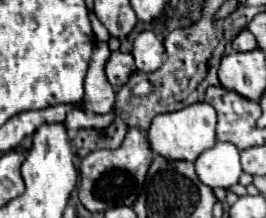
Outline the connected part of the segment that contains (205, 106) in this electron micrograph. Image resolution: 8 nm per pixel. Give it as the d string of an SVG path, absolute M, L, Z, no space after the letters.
M193 103L185 109L173 111L173 113L161 113L155 115L151 121L151 127L147 129L147 143L149 149L169 161L195 161L199 153L213 147L217 143L215 139L215 125L217 125L217 113L209 103Z

